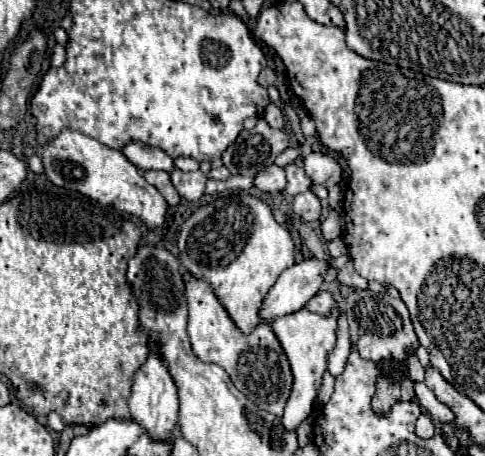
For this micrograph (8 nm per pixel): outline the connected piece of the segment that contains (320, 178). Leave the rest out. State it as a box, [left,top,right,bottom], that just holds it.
[305,151,341,185]

